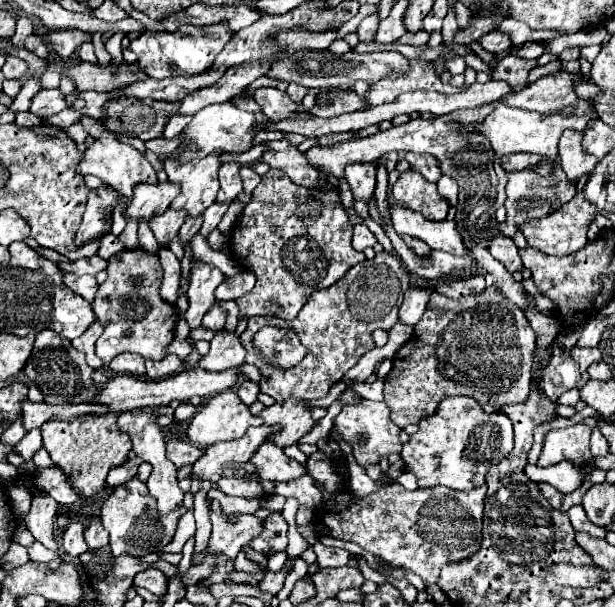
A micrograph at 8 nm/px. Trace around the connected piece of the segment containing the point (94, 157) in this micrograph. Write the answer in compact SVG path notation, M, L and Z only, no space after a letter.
M103 135L103 137L95 139L95 143L85 151L81 163L77 165L77 171L79 171L81 175L95 175L95 177L99 177L105 185L109 185L111 189L123 193L123 195L128 198L128 202L122 207L122 214L124 213L125 207L129 204L129 201L131 201L131 193L133 193L133 187L135 187L135 185L139 185L139 183L157 183L157 175L155 175L151 163L149 163L137 149L133 149L129 143L117 141L113 135Z

